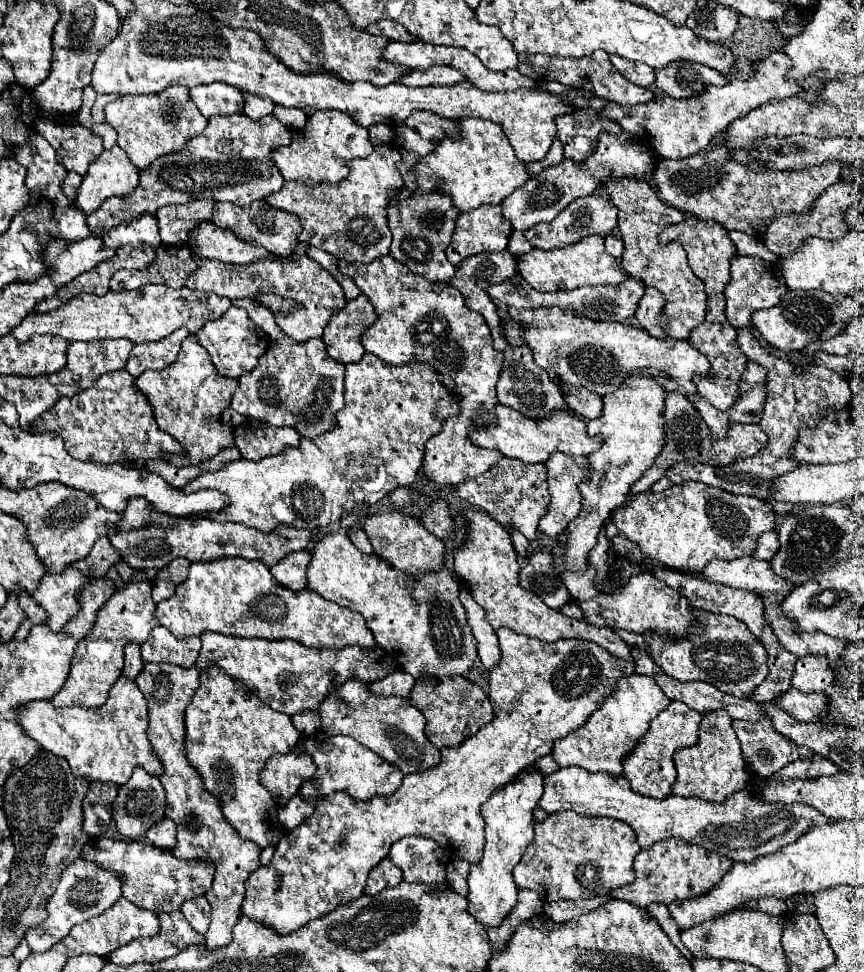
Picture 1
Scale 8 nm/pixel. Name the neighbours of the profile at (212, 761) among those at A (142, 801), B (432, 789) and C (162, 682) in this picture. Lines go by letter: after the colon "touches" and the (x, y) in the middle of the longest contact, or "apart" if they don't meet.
A: apart
B: touches (280, 838)
C: touches (201, 777)

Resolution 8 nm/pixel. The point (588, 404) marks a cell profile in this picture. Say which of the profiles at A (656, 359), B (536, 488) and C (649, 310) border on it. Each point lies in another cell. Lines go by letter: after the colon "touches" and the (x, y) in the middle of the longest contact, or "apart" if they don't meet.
A: touches (583, 389)
B: apart
C: apart

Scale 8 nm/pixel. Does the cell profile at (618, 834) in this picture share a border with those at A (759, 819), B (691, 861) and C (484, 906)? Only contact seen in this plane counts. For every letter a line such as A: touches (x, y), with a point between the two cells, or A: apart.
A: touches (602, 817)
B: touches (633, 872)
C: touches (520, 856)

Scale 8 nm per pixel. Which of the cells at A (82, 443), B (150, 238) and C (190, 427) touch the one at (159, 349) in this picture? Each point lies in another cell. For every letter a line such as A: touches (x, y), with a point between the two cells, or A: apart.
A: touches (129, 373)
B: apart
C: touches (166, 366)

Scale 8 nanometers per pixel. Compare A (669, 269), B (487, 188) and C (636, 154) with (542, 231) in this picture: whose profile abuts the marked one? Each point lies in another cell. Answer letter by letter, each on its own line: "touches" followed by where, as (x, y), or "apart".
A: touches (616, 209)
B: apart
C: touches (559, 213)

